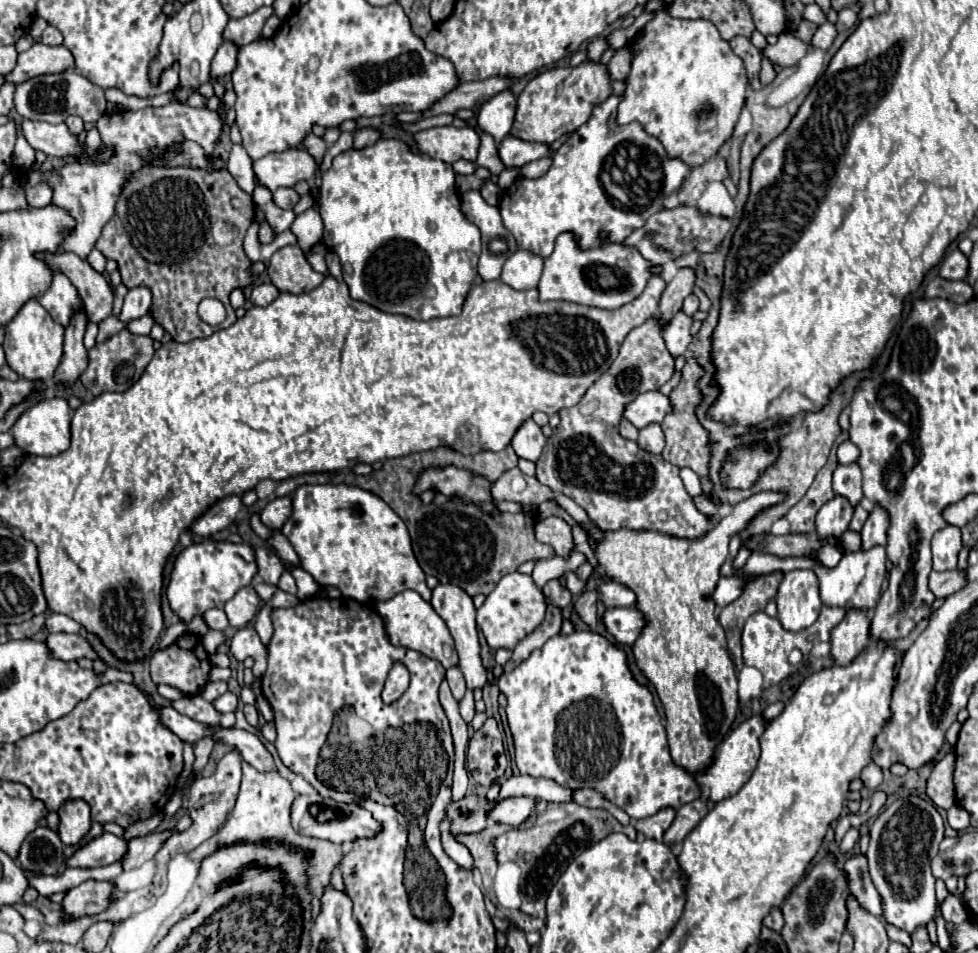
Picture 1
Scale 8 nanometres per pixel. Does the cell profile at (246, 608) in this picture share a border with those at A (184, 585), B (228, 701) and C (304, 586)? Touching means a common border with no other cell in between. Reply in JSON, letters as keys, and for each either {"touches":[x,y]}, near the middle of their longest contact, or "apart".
{"A":{"touches":[235,594]},"B":"apart","C":"apart"}

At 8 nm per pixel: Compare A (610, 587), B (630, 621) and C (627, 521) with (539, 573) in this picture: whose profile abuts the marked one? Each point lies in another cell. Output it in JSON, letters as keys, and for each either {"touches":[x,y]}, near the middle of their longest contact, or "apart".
{"A":"apart","B":"apart","C":"apart"}

